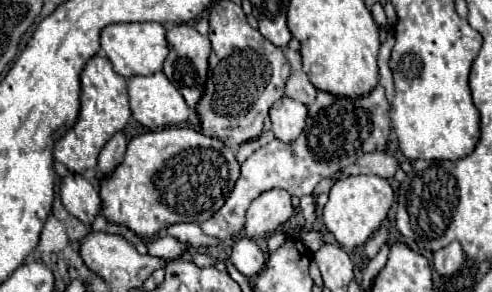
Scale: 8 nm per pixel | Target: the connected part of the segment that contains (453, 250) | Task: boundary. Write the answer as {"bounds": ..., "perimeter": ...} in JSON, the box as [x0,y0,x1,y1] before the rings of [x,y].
{"bounds":[433,242,465,276],"perimeter":[[[451,242],[449,246],[445,246],[433,254],[433,266],[441,276],[455,274],[461,268],[463,260],[465,260],[465,256],[463,256],[463,248],[459,242]]]}

